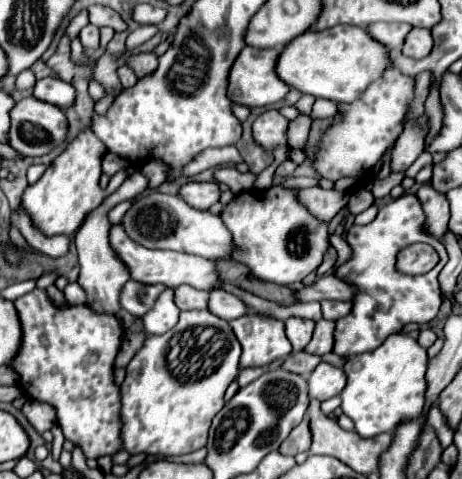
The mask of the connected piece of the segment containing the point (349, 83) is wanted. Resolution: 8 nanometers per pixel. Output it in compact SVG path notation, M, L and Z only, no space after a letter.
M335 26L323 32L303 32L285 46L277 62L279 78L291 88L337 104L351 104L359 100L367 86L383 80L385 72L391 68L393 60L389 56L389 48L359 26Z

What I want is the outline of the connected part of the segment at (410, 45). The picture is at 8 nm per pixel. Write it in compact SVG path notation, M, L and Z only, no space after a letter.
M413 28L403 44L403 54L415 60L421 60L423 56L427 56L433 48L433 36L427 28Z

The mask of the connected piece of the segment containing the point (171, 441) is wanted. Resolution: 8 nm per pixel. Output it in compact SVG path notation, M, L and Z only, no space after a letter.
M185 310L181 312L181 318L177 322L175 328L171 328L169 332L161 334L161 336L149 336L143 344L143 348L133 356L133 360L129 362L127 366L127 376L121 384L121 396L123 396L123 448L129 452L129 454L139 454L139 452L145 452L145 454L189 454L189 452L195 452L199 448L203 448L207 444L207 438L209 438L209 428L211 428L211 420L215 418L215 414L219 412L219 408L225 406L225 390L227 386L237 378L239 374L239 356L241 356L241 346L239 346L239 340L235 338L229 322L213 316L211 312L207 310Z

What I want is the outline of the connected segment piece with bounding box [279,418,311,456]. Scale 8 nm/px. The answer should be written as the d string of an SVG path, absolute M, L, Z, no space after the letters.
M305 418L291 434L289 438L281 444L279 452L287 456L295 456L299 452L305 452L311 448L311 428L309 428L309 418Z

